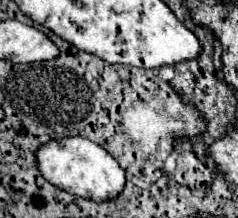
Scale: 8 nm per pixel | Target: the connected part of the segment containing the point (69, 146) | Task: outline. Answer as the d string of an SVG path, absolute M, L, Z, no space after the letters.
M80 135L50 139L48 143L40 145L40 149L36 149L36 161L46 181L76 197L90 197L96 201L104 201L118 197L124 189L126 175L122 167L116 163L116 159L106 149Z

